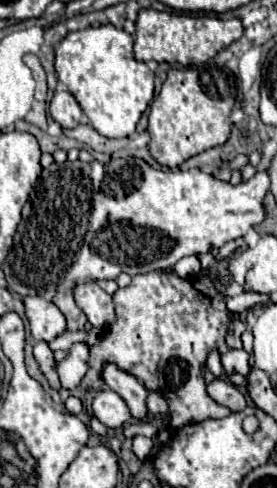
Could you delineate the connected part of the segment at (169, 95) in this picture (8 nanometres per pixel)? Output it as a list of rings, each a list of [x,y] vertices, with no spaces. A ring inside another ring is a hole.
[[[214,66],[212,72],[212,82],[218,88],[220,96],[226,98],[210,98],[202,86],[200,86],[200,74],[196,68],[172,68],[168,72],[166,82],[162,84],[162,90],[158,98],[150,106],[150,116],[148,116],[148,132],[150,132],[150,154],[168,168],[176,168],[188,158],[226,144],[230,136],[230,112],[234,106],[234,98],[238,92],[236,86],[236,76],[230,68],[226,66]],[[154,126],[154,132],[152,132]]]

